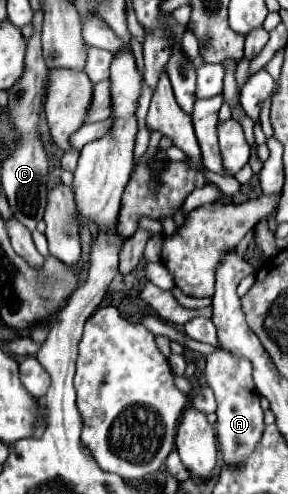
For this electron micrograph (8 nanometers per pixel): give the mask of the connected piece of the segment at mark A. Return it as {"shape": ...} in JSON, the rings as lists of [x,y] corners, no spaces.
{"shape":[[[220,345],[214,353],[206,357],[206,381],[214,389],[218,403],[218,421],[216,421],[216,439],[218,451],[224,465],[244,465],[246,457],[258,445],[264,433],[264,411],[260,407],[260,395],[252,381],[252,365],[246,357],[238,357]]]}

